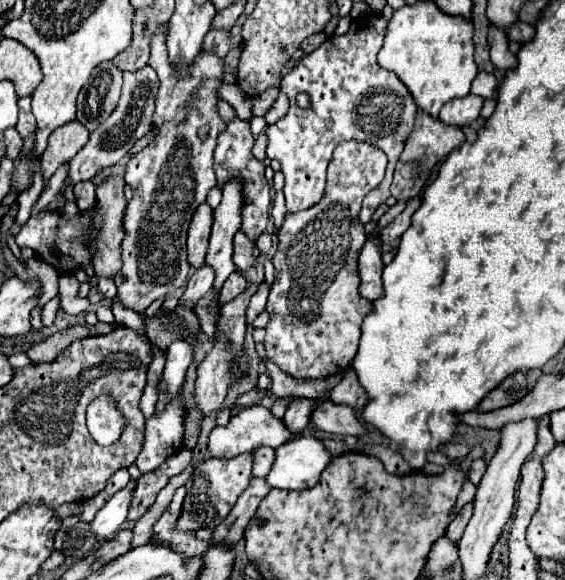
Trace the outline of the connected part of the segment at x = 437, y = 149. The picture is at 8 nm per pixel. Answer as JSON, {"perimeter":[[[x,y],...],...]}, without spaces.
{"perimeter":[[[420,110],[416,112],[414,120],[414,130],[406,140],[406,146],[398,158],[396,170],[394,170],[394,182],[392,182],[392,196],[396,200],[410,200],[414,196],[420,196],[424,192],[424,186],[428,182],[428,168],[430,174],[436,168],[438,162],[442,162],[456,146],[464,142],[464,134],[458,126],[446,126],[438,118],[430,118],[430,114],[422,114]]]}

